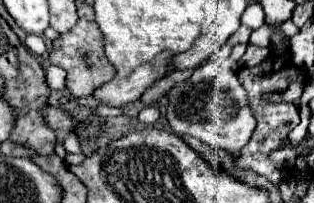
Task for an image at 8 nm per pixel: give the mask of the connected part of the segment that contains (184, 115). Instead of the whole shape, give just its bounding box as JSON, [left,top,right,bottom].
[166,55,256,153]

